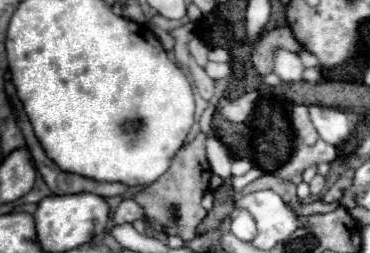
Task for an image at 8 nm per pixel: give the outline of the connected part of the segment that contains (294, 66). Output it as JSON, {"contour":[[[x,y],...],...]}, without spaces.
{"contour":[[[284,48],[274,50],[274,74],[278,74],[280,80],[298,82],[302,80],[302,72],[304,72],[304,64],[300,62],[298,54],[288,52]]]}

